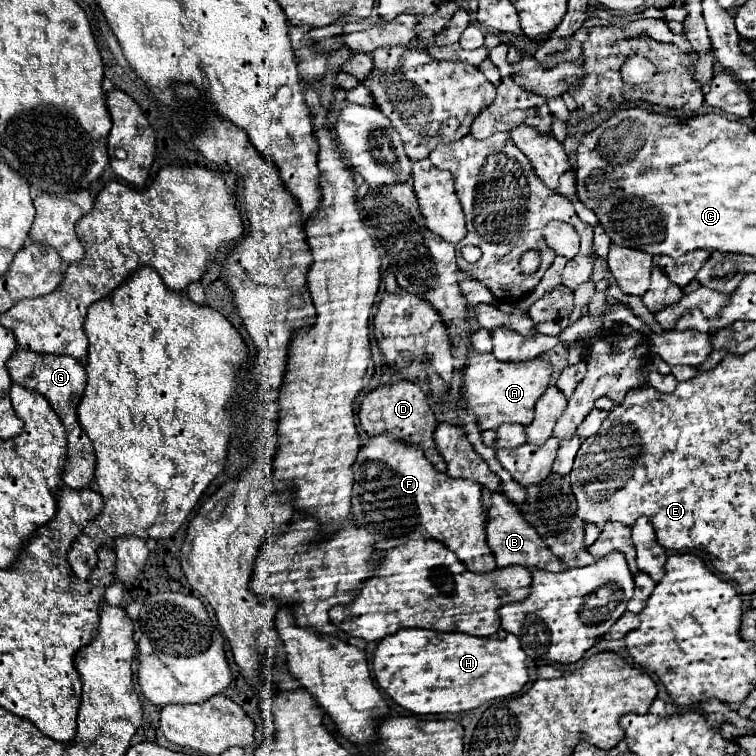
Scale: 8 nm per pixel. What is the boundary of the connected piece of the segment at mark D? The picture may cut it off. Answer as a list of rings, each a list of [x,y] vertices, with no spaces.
[[[398,380],[394,384],[384,384],[384,386],[374,388],[368,394],[364,394],[364,398],[360,402],[358,418],[360,418],[362,428],[370,436],[374,436],[378,432],[392,432],[400,440],[414,444],[414,446],[420,446],[424,450],[434,446],[432,434],[434,434],[434,428],[436,428],[436,420],[434,420],[430,404],[428,404],[426,392],[422,392],[422,388],[416,382]]]

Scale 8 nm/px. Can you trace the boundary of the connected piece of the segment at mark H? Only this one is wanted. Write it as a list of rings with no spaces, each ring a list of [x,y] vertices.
[[[402,628],[378,642],[372,666],[378,686],[396,704],[414,714],[466,712],[492,698],[514,696],[528,682],[526,654],[512,634],[500,640],[460,632]]]

